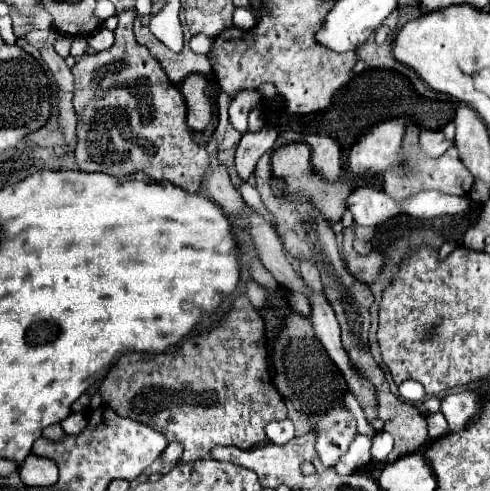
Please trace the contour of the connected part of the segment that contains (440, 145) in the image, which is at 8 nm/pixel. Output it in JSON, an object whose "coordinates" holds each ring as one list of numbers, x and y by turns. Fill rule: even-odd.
{"coordinates":[[422,131,420,145,430,157,440,157,450,147,450,141,444,137,442,131]]}

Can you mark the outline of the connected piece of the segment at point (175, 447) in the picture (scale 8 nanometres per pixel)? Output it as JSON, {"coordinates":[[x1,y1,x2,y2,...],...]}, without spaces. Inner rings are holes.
{"coordinates":[[170,443,166,449,164,449,164,453,162,453,162,459,164,459,164,463,178,463,178,459,182,457,182,443]]}

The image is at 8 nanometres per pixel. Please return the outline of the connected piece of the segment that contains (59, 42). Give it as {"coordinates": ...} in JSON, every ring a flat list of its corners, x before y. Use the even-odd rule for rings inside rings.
{"coordinates":[[60,35,60,37,56,39,54,49,56,49,56,53,58,53,60,57,68,57,68,55,70,55,70,45,72,45,72,37,70,37,70,35]]}

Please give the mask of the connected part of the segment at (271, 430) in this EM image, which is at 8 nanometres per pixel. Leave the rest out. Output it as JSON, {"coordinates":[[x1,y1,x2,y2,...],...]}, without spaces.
{"coordinates":[[290,419,284,421,272,421,266,425,266,437,270,443,284,445,294,437,294,425]]}

